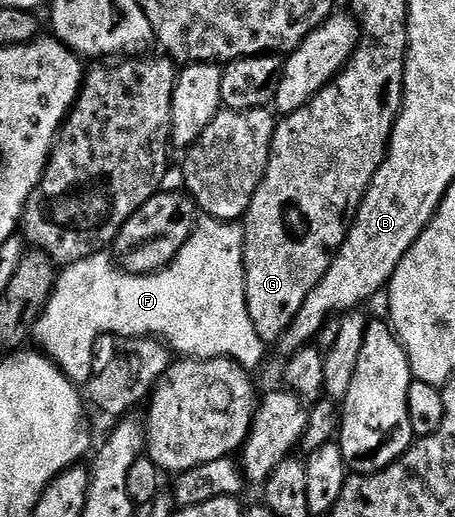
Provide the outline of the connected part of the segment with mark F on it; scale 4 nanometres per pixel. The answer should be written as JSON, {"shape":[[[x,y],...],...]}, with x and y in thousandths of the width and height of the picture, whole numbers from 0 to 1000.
{"shape":[[[444,416],[433,427],[433,435],[424,439],[424,451],[411,474],[411,497],[415,495],[415,518],[407,518],[400,526],[380,528],[380,522],[358,526],[334,526],[330,534],[290,534],[257,516],[246,493],[215,491],[176,503],[163,511],[149,513],[127,532],[125,549],[116,557],[116,573],[103,584],[99,605],[86,615],[77,636],[77,665],[88,679],[97,681],[108,694],[119,696],[134,710],[147,733],[158,735],[171,747],[193,745],[198,731],[209,725],[209,710],[204,712],[204,663],[220,650],[231,650],[237,642],[251,642],[264,654],[290,654],[297,650],[332,650],[352,654],[356,660],[374,662],[389,650],[389,640],[398,634],[398,625],[415,627],[415,681],[413,687],[424,692],[508,692],[521,704],[530,704],[536,712],[563,716],[574,704],[574,694],[580,692],[587,681],[587,667],[574,660],[569,646],[560,646],[556,625],[547,613],[543,600],[543,584],[538,582],[538,445],[527,431],[508,427],[486,427],[473,420]]]}

